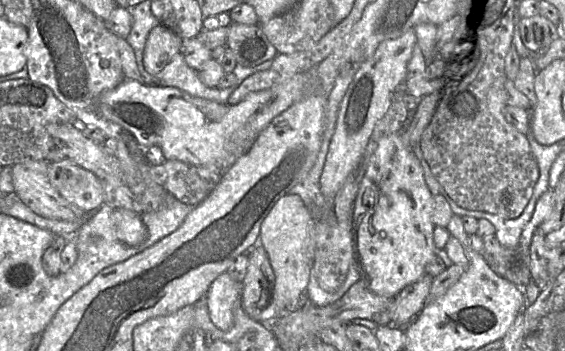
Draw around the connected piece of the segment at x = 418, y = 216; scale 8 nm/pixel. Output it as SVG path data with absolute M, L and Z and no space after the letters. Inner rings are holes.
M400 132L383 136L375 151L369 157L367 168L359 184L353 208L352 239L353 258L369 289L387 298L395 296L407 285L419 280L425 272L425 265L437 254L432 222L433 195L423 175L420 161L402 139Z

